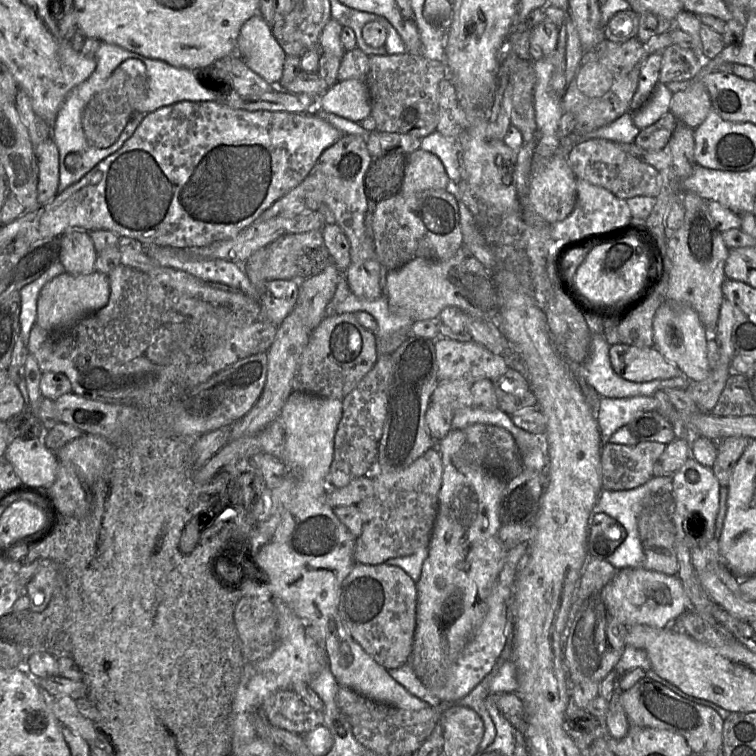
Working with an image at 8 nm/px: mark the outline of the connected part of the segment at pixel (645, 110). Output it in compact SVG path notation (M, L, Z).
M659 82L648 102L639 110L631 113L635 126L642 130L670 112L672 96L673 93L667 85Z

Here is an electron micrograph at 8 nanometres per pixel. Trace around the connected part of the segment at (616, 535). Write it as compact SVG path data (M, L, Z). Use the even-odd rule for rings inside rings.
M593 513L587 531L589 557L607 559L626 537L625 529L604 513Z

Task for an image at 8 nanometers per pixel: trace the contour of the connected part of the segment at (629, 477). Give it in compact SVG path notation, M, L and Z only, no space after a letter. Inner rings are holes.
M638 442L634 446L607 443L601 450L603 488L628 490L653 477L653 467L665 450L660 442Z

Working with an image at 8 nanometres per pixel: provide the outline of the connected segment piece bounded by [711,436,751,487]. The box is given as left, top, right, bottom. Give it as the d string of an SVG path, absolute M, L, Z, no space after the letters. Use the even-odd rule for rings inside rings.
M731 436L717 443L717 456L711 468L721 487L728 486L733 469L750 441L744 436Z

